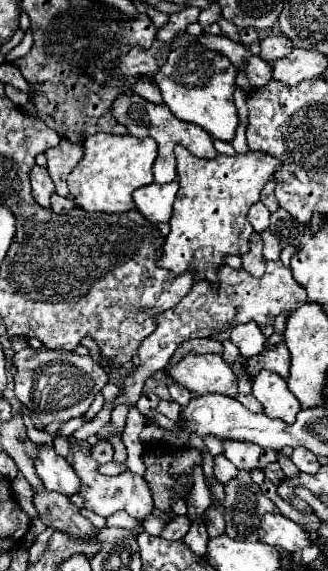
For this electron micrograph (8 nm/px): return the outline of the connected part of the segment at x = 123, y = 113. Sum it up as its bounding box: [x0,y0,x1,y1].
[112,95,218,183]

